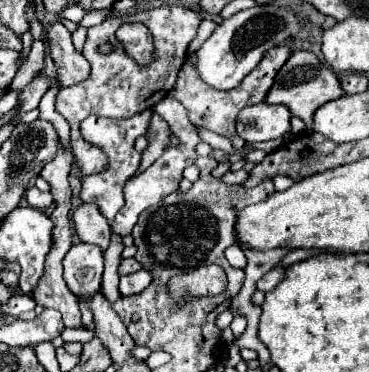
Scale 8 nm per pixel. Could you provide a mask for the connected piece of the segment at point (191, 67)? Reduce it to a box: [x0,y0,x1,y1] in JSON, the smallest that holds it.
[168,45,291,151]

